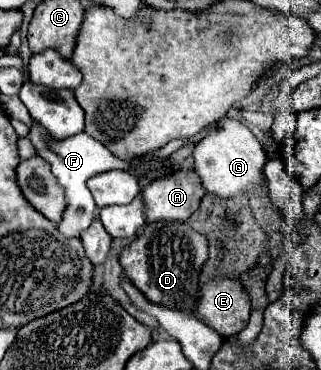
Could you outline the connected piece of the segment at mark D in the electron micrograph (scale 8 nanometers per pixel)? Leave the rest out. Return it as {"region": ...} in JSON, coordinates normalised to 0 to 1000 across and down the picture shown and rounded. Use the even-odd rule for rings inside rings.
{"region":[[[461,603],[430,630],[430,641],[374,678],[374,716],[386,743],[467,819],[511,824],[530,835],[561,835],[579,841],[586,851],[604,851],[598,841],[623,814],[623,738],[642,700],[648,700],[648,651],[636,635],[586,614],[586,603]]]}

